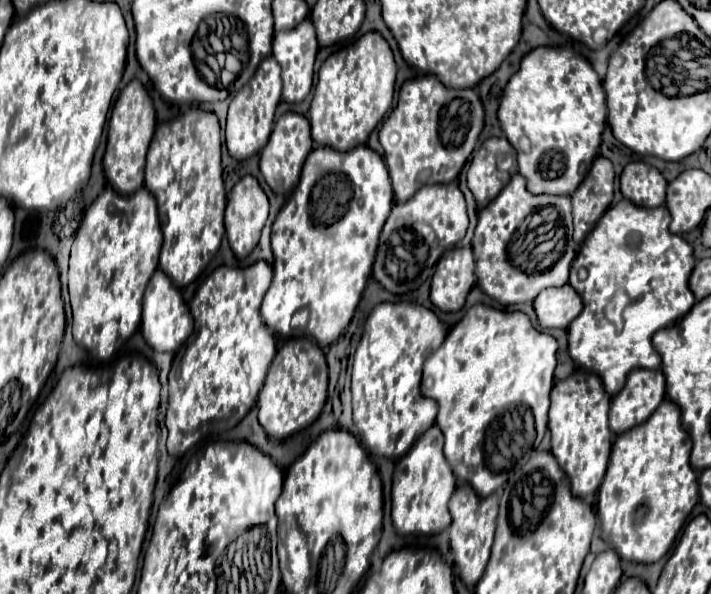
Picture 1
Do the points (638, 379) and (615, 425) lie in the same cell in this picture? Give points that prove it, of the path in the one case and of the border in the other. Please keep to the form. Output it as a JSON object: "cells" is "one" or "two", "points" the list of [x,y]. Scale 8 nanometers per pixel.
{"cells":"one","points":[[630,386],[620,407],[620,424]]}

